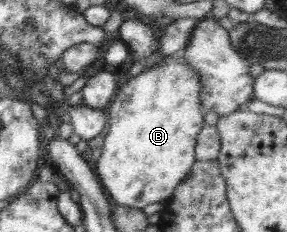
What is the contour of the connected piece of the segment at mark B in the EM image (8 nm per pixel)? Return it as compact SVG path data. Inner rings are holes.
M184 55L176 58L166 56L158 64L146 67L120 89L108 106L110 129L102 147L102 155L96 163L96 174L106 193L117 206L130 206L143 210L149 203L166 201L176 186L189 174L196 163L195 148L198 133L205 127L201 94L203 81L198 70L194 70Z

